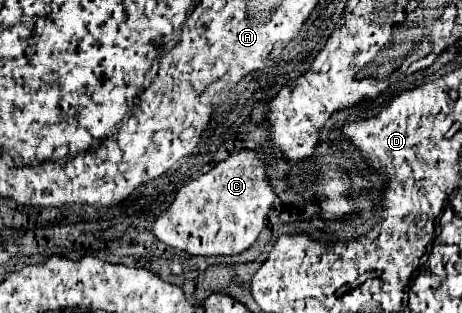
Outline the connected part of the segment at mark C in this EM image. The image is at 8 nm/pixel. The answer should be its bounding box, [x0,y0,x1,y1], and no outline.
[153,137,277,255]

